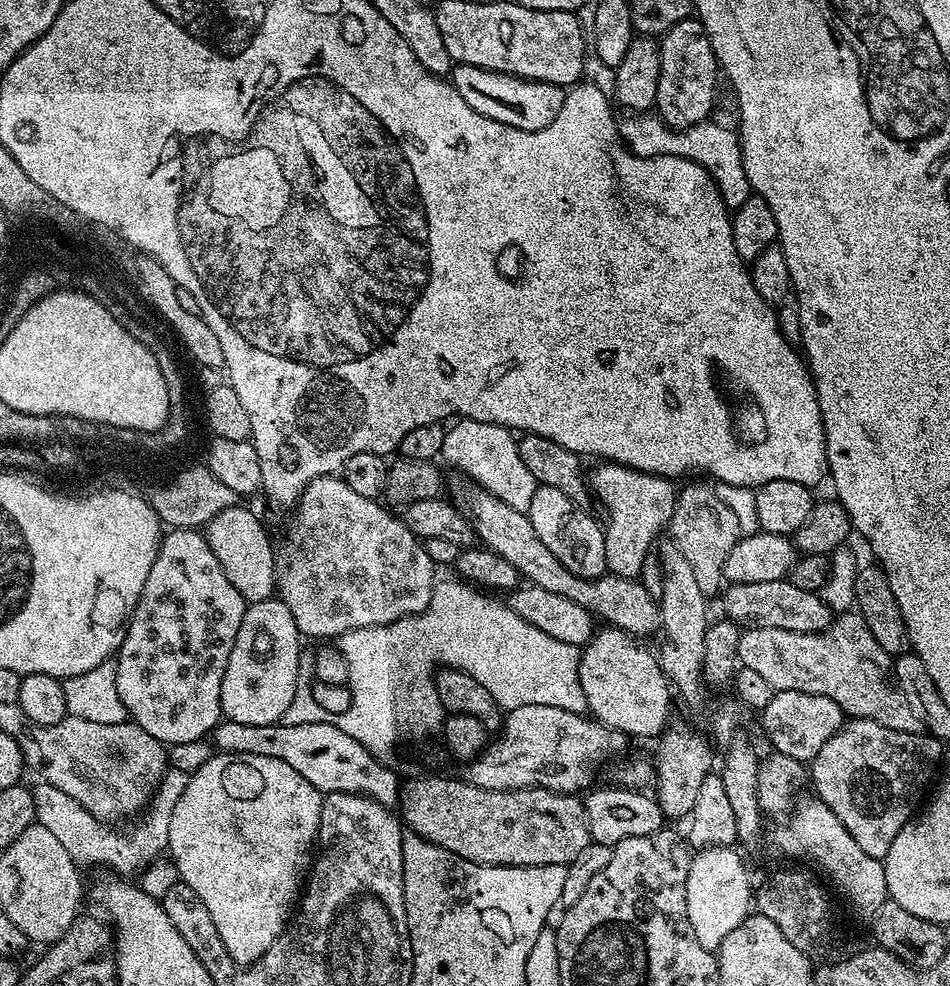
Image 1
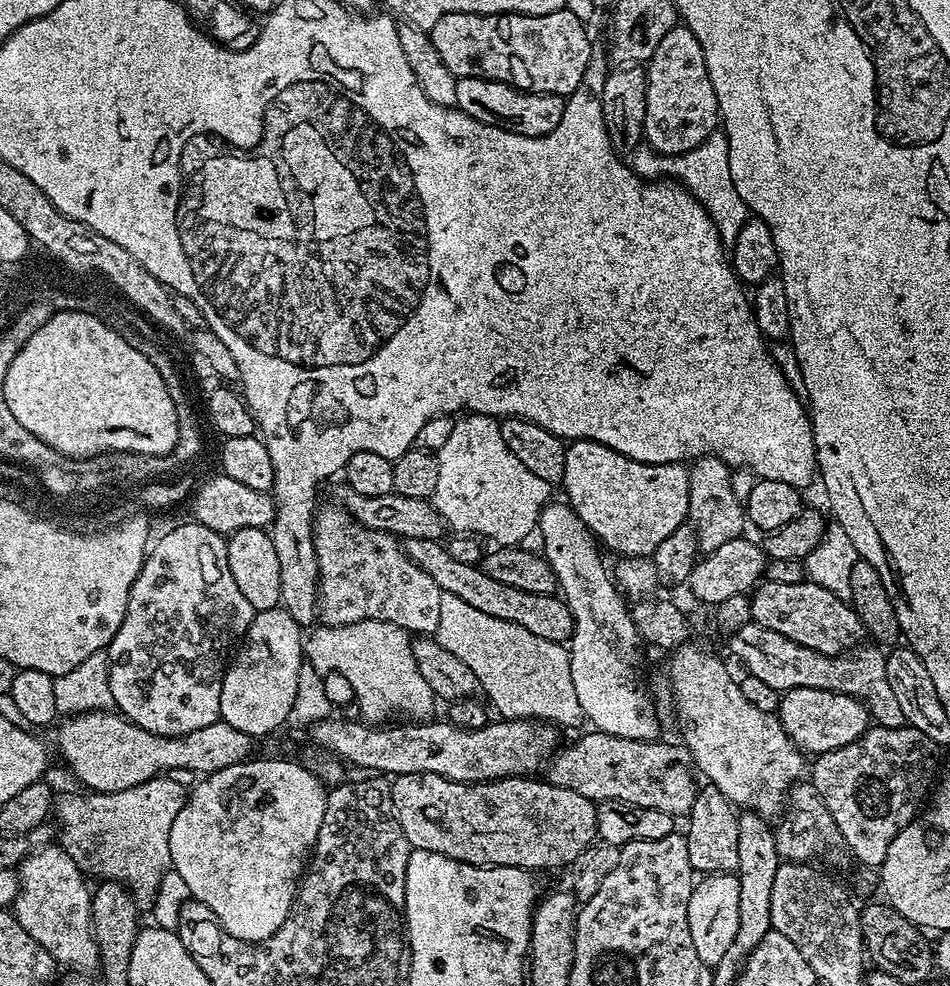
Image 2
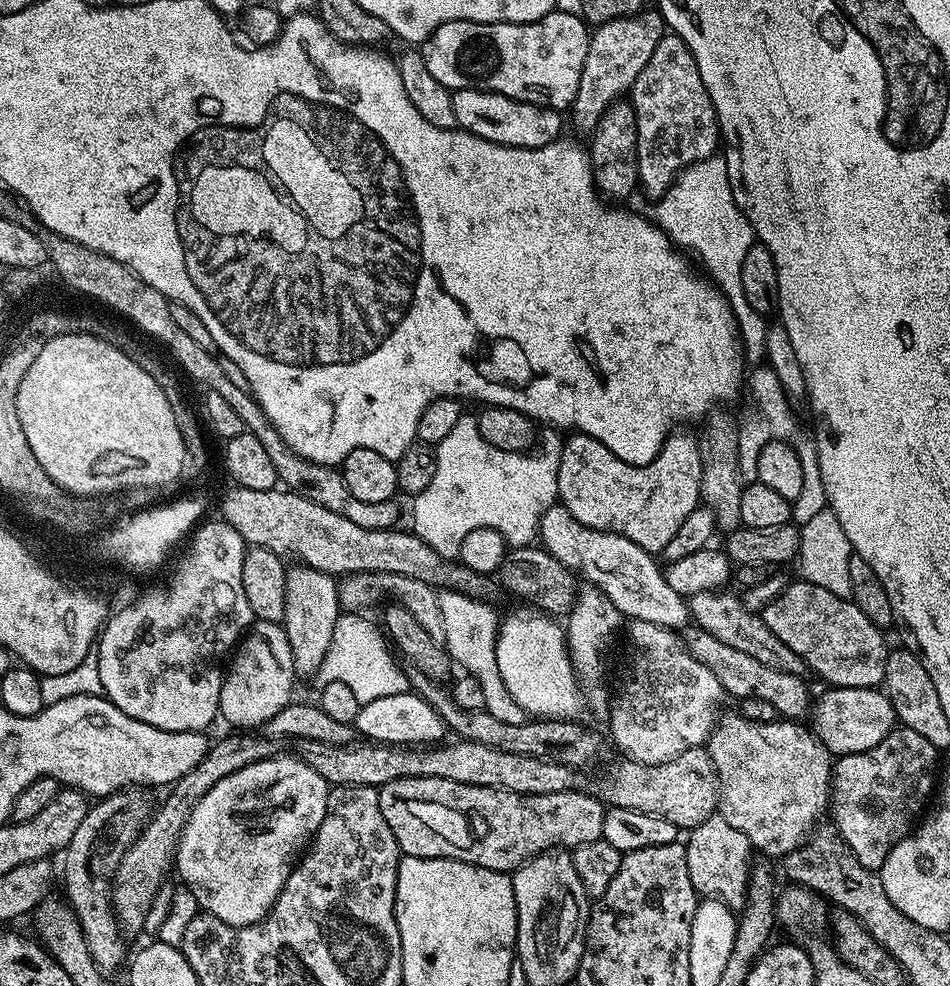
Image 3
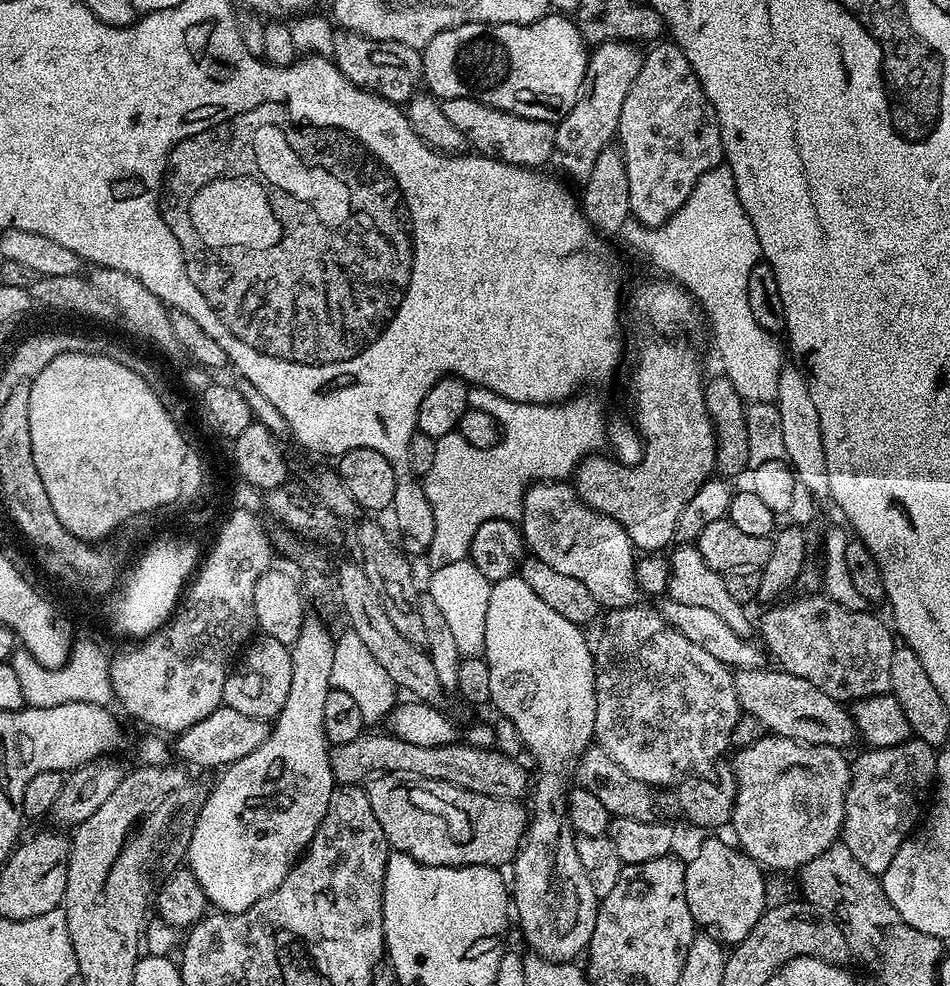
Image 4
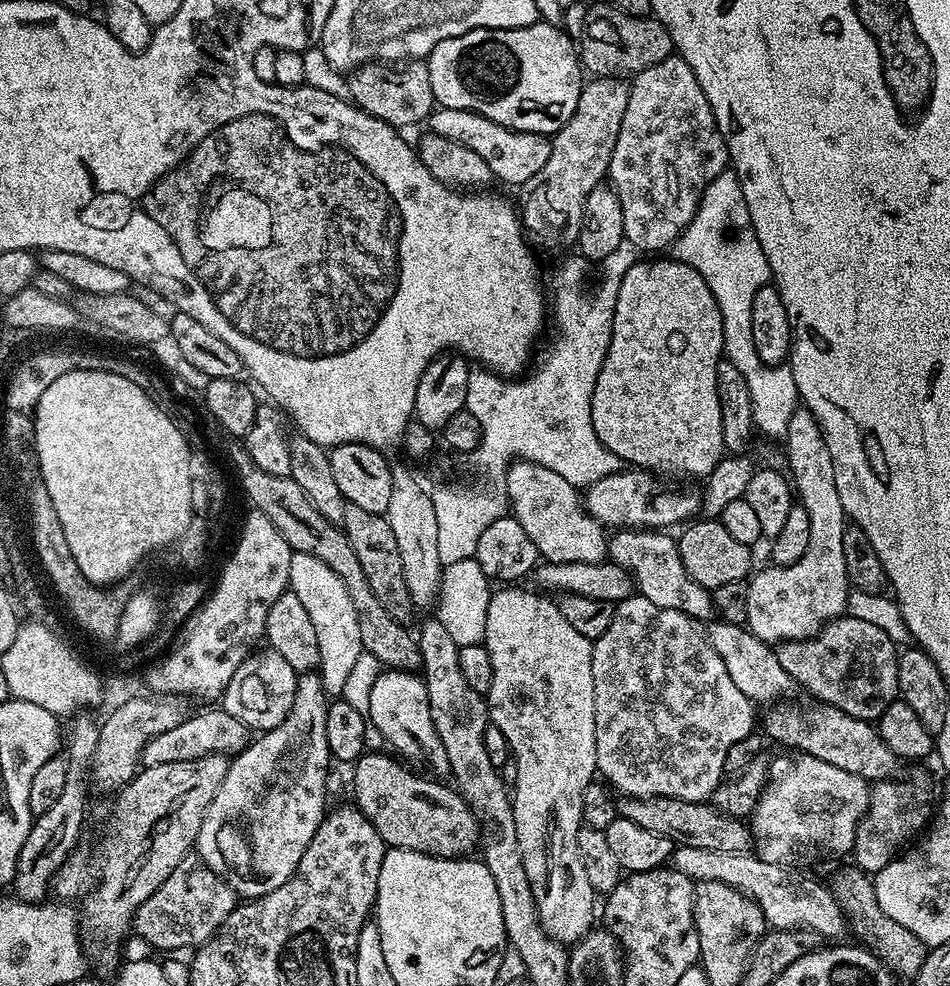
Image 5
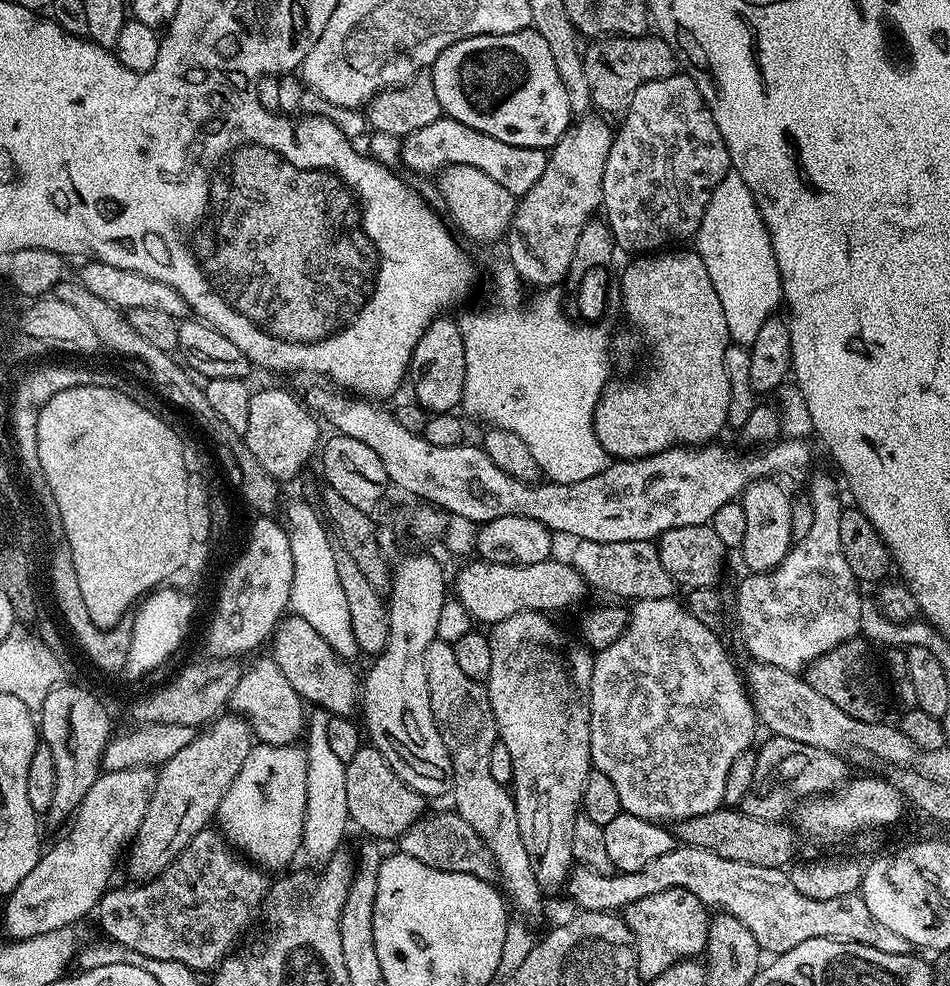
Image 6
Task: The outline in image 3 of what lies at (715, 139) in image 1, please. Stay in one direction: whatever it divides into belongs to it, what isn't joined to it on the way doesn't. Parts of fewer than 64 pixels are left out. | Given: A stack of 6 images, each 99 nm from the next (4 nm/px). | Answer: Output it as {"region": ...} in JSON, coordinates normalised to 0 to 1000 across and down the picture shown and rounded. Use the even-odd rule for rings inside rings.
{"region":[[[751,156],[739,164],[731,164],[713,177],[705,193],[687,207],[691,208],[684,214],[686,226],[703,238],[713,253],[737,263],[736,271],[742,272],[740,275],[744,283],[768,306],[775,331],[779,335],[779,347],[786,360],[799,362],[804,355],[808,329],[798,314],[789,311],[789,306],[785,306],[781,298],[781,265],[785,262],[785,254],[789,254],[794,245],[794,236],[777,205],[773,205],[768,181],[764,176],[764,160],[761,156]]]}

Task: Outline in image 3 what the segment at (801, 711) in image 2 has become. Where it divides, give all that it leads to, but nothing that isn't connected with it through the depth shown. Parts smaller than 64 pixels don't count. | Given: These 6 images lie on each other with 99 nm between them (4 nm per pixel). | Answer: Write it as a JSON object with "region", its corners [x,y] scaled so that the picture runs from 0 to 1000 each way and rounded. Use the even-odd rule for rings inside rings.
{"region":[[[878,698],[866,699],[863,707],[858,707],[853,718],[853,737],[865,757],[877,768],[894,767],[907,761],[916,761],[933,748],[944,737],[943,721],[934,702],[926,698]]]}

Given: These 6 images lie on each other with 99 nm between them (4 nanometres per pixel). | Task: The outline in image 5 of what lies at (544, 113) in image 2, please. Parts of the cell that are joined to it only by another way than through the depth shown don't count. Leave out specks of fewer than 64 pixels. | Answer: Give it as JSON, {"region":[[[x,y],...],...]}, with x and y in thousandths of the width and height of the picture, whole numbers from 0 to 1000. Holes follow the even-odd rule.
{"region":[[[460,109],[448,123],[449,129],[460,134],[465,140],[474,140],[478,144],[486,144],[486,148],[495,148],[512,168],[516,168],[519,180],[532,183],[535,187],[546,189],[553,187],[579,160],[580,141],[571,136],[558,136],[537,132],[516,120],[495,112],[478,112],[477,110]]]}

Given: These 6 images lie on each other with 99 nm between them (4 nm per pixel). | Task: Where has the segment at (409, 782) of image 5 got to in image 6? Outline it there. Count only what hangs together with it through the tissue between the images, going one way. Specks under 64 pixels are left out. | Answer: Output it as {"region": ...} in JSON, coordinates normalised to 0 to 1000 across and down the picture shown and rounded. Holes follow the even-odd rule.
{"region":[[[380,757],[377,765],[368,769],[363,777],[364,783],[364,810],[367,818],[367,833],[375,836],[387,850],[395,850],[397,853],[416,853],[425,847],[436,834],[447,827],[447,808],[440,806],[435,799],[427,797],[419,785],[406,773],[406,769],[397,759]]]}

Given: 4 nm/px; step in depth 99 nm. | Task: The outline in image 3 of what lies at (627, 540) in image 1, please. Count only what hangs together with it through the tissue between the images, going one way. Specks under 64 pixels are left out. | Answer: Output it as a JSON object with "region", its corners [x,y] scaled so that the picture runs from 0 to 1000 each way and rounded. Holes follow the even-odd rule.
{"region":[[[720,436],[708,437],[699,447],[697,456],[680,473],[668,475],[655,469],[634,448],[614,440],[602,440],[593,447],[587,473],[587,507],[614,533],[625,538],[645,540],[655,546],[663,546],[676,558],[687,562],[698,561],[699,555],[722,525],[738,510],[737,490],[739,489],[739,465],[737,451],[732,441],[723,442]]]}

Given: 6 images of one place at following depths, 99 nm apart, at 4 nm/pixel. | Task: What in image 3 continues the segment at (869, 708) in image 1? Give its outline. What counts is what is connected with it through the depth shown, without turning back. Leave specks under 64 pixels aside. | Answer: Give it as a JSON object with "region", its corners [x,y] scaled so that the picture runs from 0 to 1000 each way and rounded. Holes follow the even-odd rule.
{"region":[[[755,598],[752,600],[740,600],[723,605],[726,625],[736,636],[742,637],[756,651],[764,651],[764,655],[773,655],[773,659],[781,659],[781,663],[789,663],[789,667],[798,667],[802,675],[811,675],[820,682],[837,682],[839,684],[847,681],[844,670],[836,663],[823,647],[819,647],[806,635],[803,624],[796,624],[785,619],[778,603],[769,604],[766,598]]]}

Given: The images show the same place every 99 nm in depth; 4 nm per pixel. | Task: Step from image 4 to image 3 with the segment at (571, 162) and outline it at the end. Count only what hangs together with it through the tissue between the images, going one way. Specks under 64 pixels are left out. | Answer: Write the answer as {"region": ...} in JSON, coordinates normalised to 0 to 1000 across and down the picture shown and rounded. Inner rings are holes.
{"region":[[[691,10],[671,12],[667,16],[656,16],[624,27],[619,38],[617,63],[613,67],[613,79],[608,83],[608,95],[600,106],[600,126],[616,136],[622,135],[638,112],[664,90],[676,67],[684,63],[688,47],[701,35],[698,16]]]}

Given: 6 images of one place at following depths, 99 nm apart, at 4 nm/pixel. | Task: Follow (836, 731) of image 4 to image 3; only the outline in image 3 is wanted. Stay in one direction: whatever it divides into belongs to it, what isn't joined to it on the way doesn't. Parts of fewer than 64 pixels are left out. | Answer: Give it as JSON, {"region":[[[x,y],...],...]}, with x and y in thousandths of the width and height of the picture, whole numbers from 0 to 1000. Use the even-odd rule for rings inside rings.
{"region":[[[736,635],[725,636],[719,642],[718,648],[724,661],[731,663],[731,667],[735,667],[747,680],[752,680],[756,692],[767,707],[775,706],[776,711],[802,708],[803,711],[811,712],[811,716],[815,716],[818,727],[828,728],[835,732],[852,725],[853,706],[851,710],[851,698],[846,695],[845,685],[837,682],[820,682],[811,675],[802,675],[798,667],[789,667],[789,663],[781,663],[781,659],[764,655],[764,651],[756,651],[752,643]]]}

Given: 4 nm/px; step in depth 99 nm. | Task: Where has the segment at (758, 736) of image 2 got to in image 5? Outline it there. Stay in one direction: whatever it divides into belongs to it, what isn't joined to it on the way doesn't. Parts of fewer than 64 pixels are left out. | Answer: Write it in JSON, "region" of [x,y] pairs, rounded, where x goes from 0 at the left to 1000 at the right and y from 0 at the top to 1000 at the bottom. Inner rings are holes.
{"region":[[[825,765],[818,771],[814,770],[808,776],[808,794],[804,796],[803,805],[796,810],[796,816],[792,819],[789,839],[792,841],[792,855],[795,867],[801,872],[812,876],[823,876],[826,878],[842,878],[838,876],[859,876],[862,872],[872,872],[875,868],[889,868],[896,865],[899,858],[899,850],[903,842],[903,834],[909,828],[914,819],[914,804],[916,802],[915,792],[908,791],[903,785],[895,785],[895,781],[882,781],[882,777],[874,777],[874,773],[865,773],[856,767],[845,765]]]}

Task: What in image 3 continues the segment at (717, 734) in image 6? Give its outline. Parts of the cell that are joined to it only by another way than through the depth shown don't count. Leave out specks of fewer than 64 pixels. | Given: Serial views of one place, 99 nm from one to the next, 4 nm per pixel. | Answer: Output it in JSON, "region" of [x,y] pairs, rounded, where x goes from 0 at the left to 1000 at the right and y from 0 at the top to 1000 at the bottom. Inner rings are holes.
{"region":[[[675,629],[664,630],[660,637],[661,678],[657,682],[653,699],[643,707],[642,717],[638,722],[645,753],[657,762],[654,764],[660,770],[677,775],[705,773],[705,769],[714,769],[714,765],[722,765],[722,761],[742,758],[759,725],[758,713],[764,710],[762,697],[756,692],[752,680],[731,667],[719,648],[706,637]]]}

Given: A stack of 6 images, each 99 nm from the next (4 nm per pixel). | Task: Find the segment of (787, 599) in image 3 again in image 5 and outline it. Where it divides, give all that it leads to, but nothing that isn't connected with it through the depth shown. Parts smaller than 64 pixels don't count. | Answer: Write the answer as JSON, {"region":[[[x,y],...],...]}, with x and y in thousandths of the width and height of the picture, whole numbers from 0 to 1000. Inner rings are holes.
{"region":[[[892,623],[875,629],[858,645],[849,645],[846,649],[826,649],[817,657],[819,671],[823,671],[823,680],[832,684],[835,695],[842,697],[843,694],[864,714],[873,714],[899,728],[915,732],[925,731],[926,725],[946,707],[944,664],[945,654],[932,640]]]}

